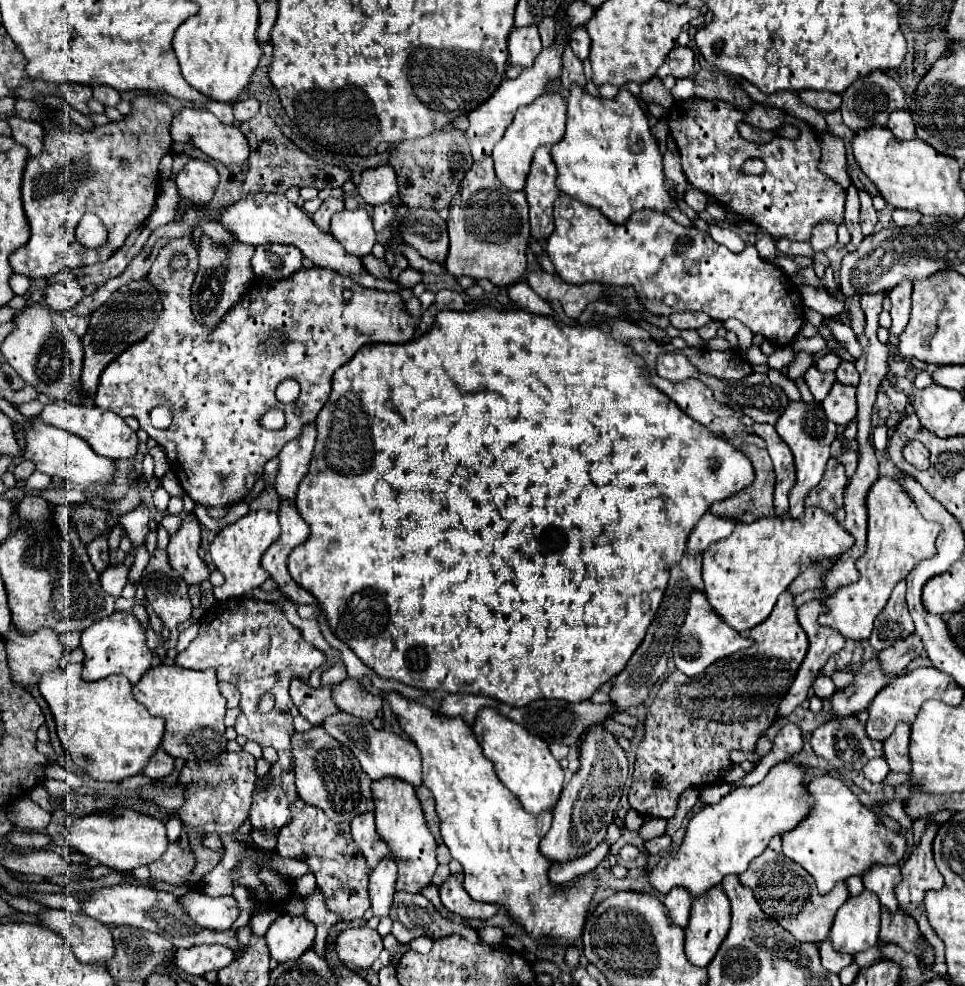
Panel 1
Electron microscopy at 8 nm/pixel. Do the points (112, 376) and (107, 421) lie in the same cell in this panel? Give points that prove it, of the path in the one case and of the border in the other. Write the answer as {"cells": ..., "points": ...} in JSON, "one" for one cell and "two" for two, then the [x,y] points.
{"cells":"two","points":[[93,405],[99,406],[104,410],[112,411],[114,412],[114,414],[117,414],[118,416],[120,416],[120,418],[124,419]]}

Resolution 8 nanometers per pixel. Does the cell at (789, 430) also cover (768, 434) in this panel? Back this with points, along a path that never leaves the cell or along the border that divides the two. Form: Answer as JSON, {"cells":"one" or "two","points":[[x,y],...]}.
{"cells":"two","points":[[775,425],[776,432],[788,444],[794,457],[796,483],[792,486],[789,493],[788,512]]}

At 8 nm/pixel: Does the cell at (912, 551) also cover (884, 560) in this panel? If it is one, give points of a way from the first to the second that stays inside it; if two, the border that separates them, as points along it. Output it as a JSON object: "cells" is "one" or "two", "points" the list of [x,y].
{"cells":"one","points":[[911,550]]}

